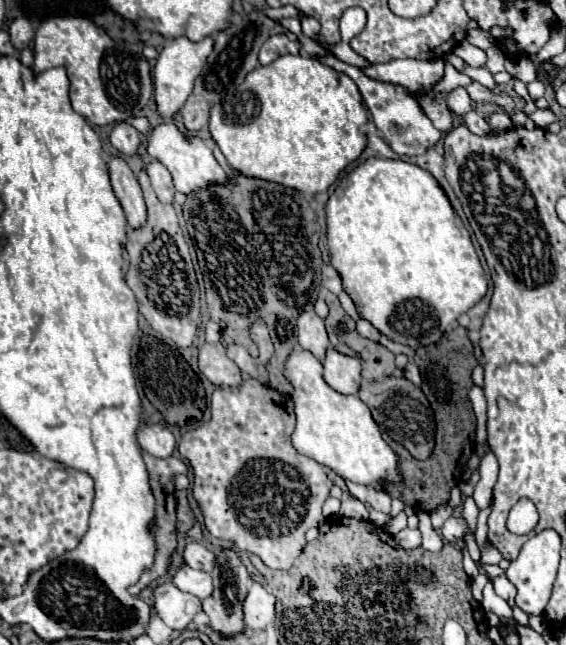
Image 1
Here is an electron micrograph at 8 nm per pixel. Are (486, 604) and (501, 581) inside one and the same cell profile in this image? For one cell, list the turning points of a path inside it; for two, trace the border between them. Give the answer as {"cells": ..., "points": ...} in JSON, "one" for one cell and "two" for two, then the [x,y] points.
{"cells":"two","points":[[491,580],[494,584],[494,590],[496,591],[496,594],[498,594],[498,596],[501,596],[512,607]]}

